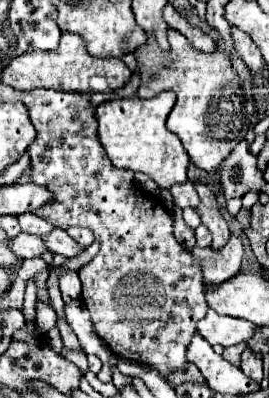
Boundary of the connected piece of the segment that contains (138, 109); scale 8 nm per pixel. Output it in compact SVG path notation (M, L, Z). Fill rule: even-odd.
M162 91L160 95L150 99L140 99L138 95L134 95L110 99L96 107L98 139L104 145L106 155L114 163L114 167L142 171L150 179L154 179L160 189L170 189L176 183L188 181L186 171L190 165L190 157L184 151L180 139L166 129L166 119L174 103L176 103L174 93Z

